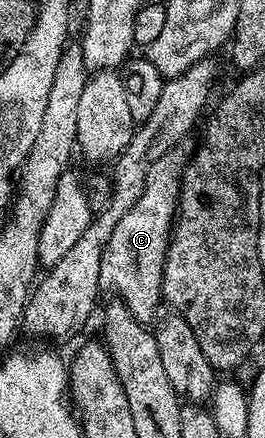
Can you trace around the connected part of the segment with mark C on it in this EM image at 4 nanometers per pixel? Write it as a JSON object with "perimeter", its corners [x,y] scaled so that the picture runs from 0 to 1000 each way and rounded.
{"perimeter":[[[679,329],[623,347],[558,388],[547,429],[502,475],[472,486],[426,523],[381,584],[377,648],[392,664],[423,662],[430,678],[502,712],[517,733],[555,740],[589,724],[615,678],[615,612],[645,518],[675,477],[675,418],[691,386],[728,349],[725,336]]]}

